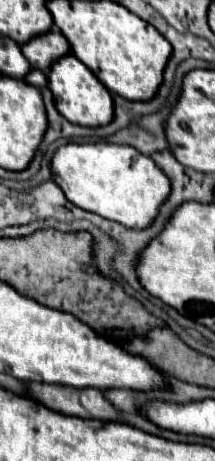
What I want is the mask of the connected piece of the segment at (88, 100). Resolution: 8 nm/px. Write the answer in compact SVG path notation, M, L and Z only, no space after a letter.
M66 54L54 62L48 70L48 88L54 94L56 110L68 120L78 126L104 126L114 116L114 102L110 92L100 84L100 80L74 56Z

